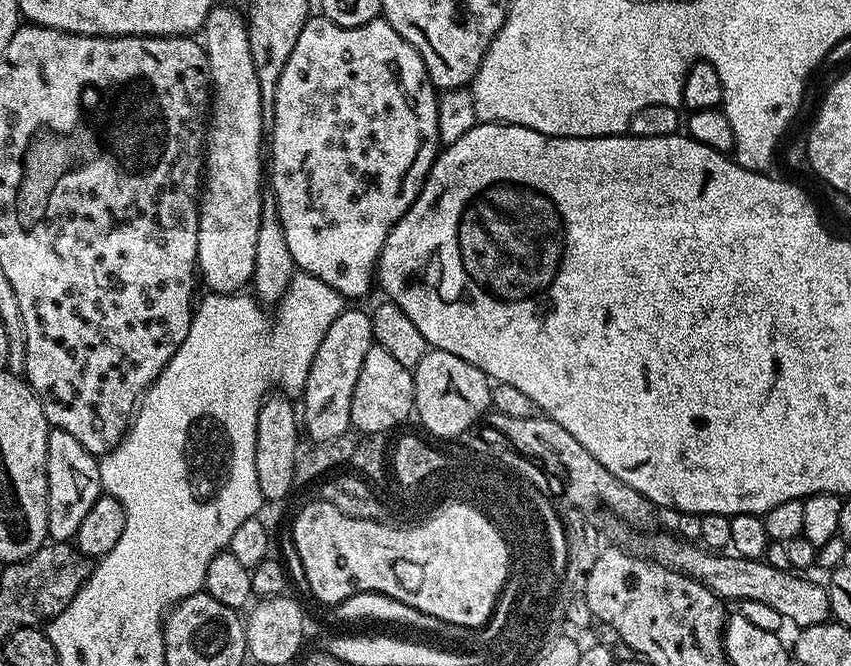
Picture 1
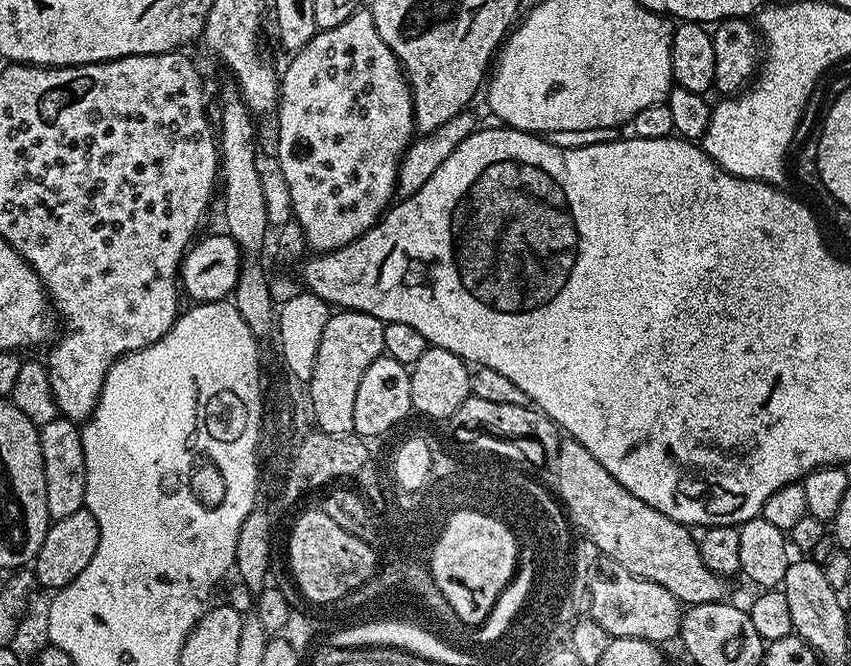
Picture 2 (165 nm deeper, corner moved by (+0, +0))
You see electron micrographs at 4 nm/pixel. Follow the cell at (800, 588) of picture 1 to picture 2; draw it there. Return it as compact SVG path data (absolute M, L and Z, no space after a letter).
M571 438L561 439L554 464L556 488L560 491L558 496L566 509L567 519L581 528L580 532L592 540L600 554L626 566L626 570L638 578L666 586L681 605L718 604L727 597L724 595L728 592L729 581L706 570L697 537L691 536L685 525L654 510L654 506L646 506L642 498L634 498L634 494L619 484L590 450Z

